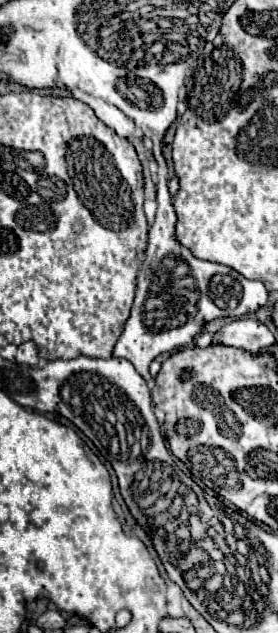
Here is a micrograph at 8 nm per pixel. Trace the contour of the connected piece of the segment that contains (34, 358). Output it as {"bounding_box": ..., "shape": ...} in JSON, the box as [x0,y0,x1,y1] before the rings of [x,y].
{"bounding_box":[16,341,40,367],"shape":[[[26,341],[18,347],[18,353],[16,353],[18,363],[26,363],[26,365],[34,367],[34,365],[38,365],[38,359],[40,359],[40,355],[38,355],[38,347],[34,341]]]}

